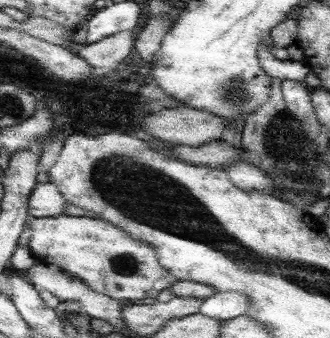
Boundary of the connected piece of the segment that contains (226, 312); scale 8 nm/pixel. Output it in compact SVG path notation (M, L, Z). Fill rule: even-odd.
M215 292L211 297L202 300L198 312L201 315L229 321L239 317L248 309L248 297L241 292Z

